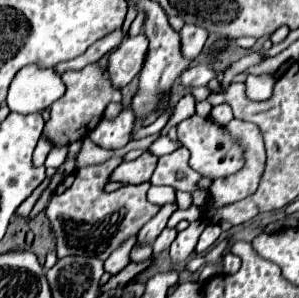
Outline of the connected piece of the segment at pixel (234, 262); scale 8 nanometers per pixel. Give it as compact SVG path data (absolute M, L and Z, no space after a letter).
M227 253L223 259L223 271L225 273L237 273L237 269L241 267L241 257L233 253Z

